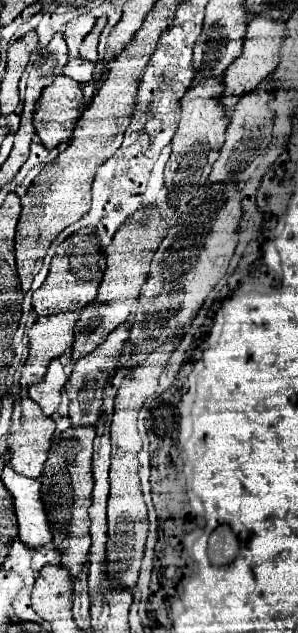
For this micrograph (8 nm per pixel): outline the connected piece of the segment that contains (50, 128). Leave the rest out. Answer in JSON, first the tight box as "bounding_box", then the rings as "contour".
{"bounding_box":[33,75,83,149],"contour":[[[57,75],[55,81],[45,87],[41,91],[41,97],[35,101],[35,113],[33,113],[33,125],[35,125],[35,131],[41,139],[41,143],[47,147],[47,149],[53,149],[57,147],[61,141],[69,143],[71,137],[73,137],[73,127],[83,111],[83,105],[81,105],[81,97],[83,97],[83,91],[81,91],[81,85],[65,75]]]}

